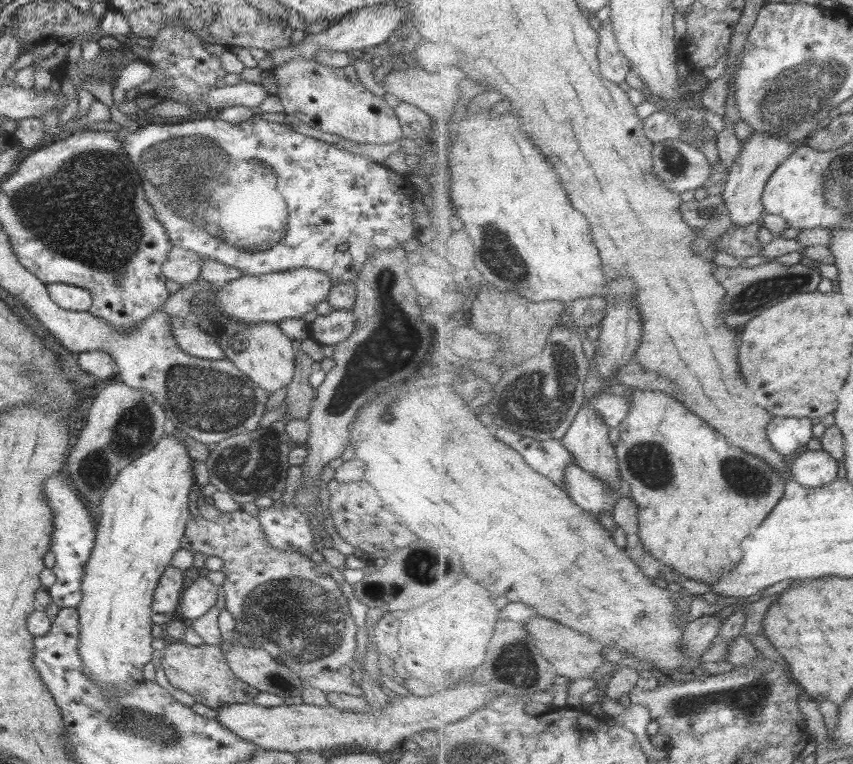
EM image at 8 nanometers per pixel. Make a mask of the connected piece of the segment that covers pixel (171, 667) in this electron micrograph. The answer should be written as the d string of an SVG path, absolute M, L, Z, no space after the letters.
M168 641L161 651L160 666L169 684L185 694L193 697L194 702L204 704L207 708L233 703L251 703L258 693L257 689L239 680L228 667L224 654L218 645L189 646L185 643Z

